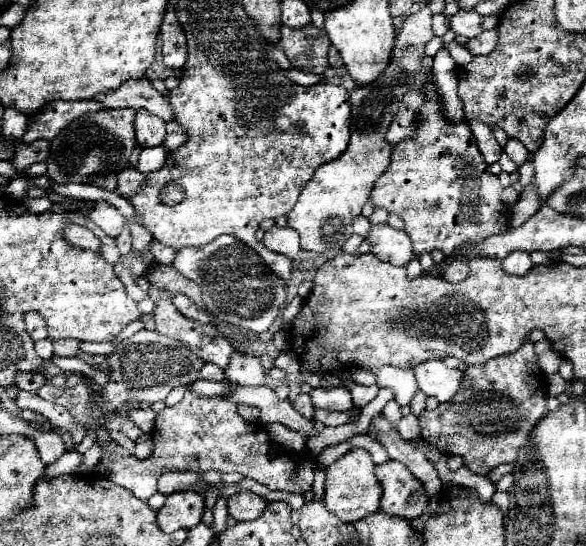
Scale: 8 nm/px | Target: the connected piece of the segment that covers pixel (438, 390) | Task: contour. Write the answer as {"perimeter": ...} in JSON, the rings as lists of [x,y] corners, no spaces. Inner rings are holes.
{"perimeter":[[[429,360],[415,366],[415,380],[419,390],[425,396],[433,396],[439,402],[449,402],[459,390],[463,372],[455,368],[447,368],[441,360]]]}

